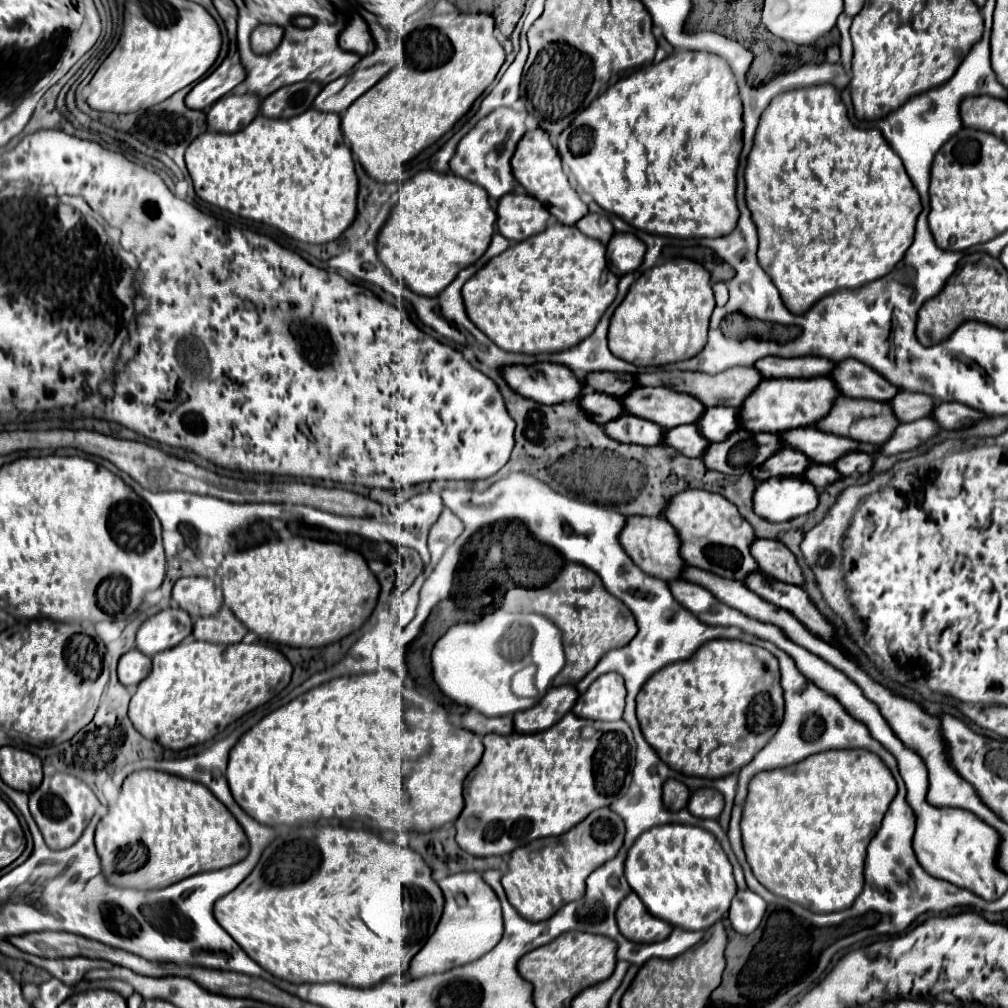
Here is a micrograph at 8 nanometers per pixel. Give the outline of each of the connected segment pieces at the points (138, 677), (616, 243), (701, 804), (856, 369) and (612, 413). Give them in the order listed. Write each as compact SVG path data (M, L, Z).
M134 648L120 658L118 678L124 686L136 686L150 674L150 668L152 668L152 660Z
M614 234L608 242L608 260L614 274L634 272L644 260L646 246L634 234Z
M700 788L692 792L686 808L698 818L718 818L724 808L724 796L714 788Z
M852 358L840 362L834 368L832 380L836 382L838 390L844 396L852 396L852 398L870 398L870 400L890 402L900 392L900 388L892 386L882 374L876 374L876 370Z
M588 390L580 398L580 406L596 424L608 424L608 422L624 416L624 412L626 412L620 398L612 398L608 394L600 394L594 390Z

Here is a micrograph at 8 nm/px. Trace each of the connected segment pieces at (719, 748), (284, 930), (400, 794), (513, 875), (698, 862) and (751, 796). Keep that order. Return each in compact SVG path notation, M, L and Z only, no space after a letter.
M716 638L704 642L690 660L680 660L652 674L638 694L638 722L648 744L676 772L720 778L738 772L776 734L784 714L778 660L768 650L744 640Z
M304 824L298 828L292 828L286 834L280 834L260 856L256 868L244 878L240 886L236 886L232 892L222 896L214 904L214 918L216 922L236 940L236 944L264 970L268 970L272 976L304 984L304 982L344 982L350 986L368 988L374 986L392 974L406 972L412 956L424 946L424 942L432 936L440 916L442 916L442 890L432 880L432 870L422 860L422 856L410 848L402 848L396 842L386 842L378 834L368 830L350 830L344 826L316 826L316 824Z
M378 670L334 678L262 718L230 750L226 778L238 806L268 826L292 826L318 818L362 818L376 828L430 832L460 816L462 782L480 762L482 752L478 734L464 728L456 728L454 734L442 708L438 712L438 706L426 704L420 694L402 684L396 672Z
M594 810L578 826L556 838L540 838L528 846L520 846L510 854L508 872L502 876L502 886L508 902L518 914L530 922L544 922L552 918L564 904L584 896L584 882L598 866L614 858L624 842L622 818L608 810Z
M664 824L664 826L646 830L628 850L628 856L624 862L624 876L630 888L644 902L648 912L684 930L708 930L714 922L718 922L728 912L730 900L736 894L736 882L732 876L730 860L724 854L716 836L708 830L688 826L688 824Z
M828 750L828 752L818 752L814 756L804 758L802 762L796 762L796 766L786 766L784 770L766 770L764 774L756 774L756 778L752 778L750 786L748 786L748 798L744 802L744 810L742 810L742 844L744 844L744 852L746 852L746 860L754 872L754 876L758 878L758 882L762 882L772 894L782 896L790 902L796 902L812 912L836 912L836 910L844 910L848 906L852 906L852 902L858 898L858 894L862 892L864 886L864 858L866 858L866 846L870 842L870 838L878 832L882 818L892 802L892 798L896 796L896 782L890 774L890 770L884 766L884 762L868 750Z

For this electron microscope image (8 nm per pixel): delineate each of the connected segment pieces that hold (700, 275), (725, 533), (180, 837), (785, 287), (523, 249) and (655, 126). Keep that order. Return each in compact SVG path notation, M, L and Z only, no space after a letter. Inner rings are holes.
M676 260L646 270L616 308L608 346L616 358L634 366L664 366L696 356L706 344L708 320L714 310L714 292L708 270L694 260Z
M684 490L676 494L666 506L664 518L678 532L682 540L680 556L688 566L696 566L700 570L708 570L712 574L738 582L744 582L748 574L760 570L750 554L752 540L756 540L756 532L752 530L752 526L748 526L746 518L740 516L738 508L732 506L732 502L728 502L724 496L706 490Z
M138 770L124 780L118 800L98 822L96 850L102 860L102 872L110 884L120 888L152 890L170 886L198 872L218 870L240 862L248 854L248 838L228 808L206 786L168 772Z
M820 84L820 86L808 86L808 88L796 88L778 94L770 106L764 110L756 136L754 136L754 146L748 156L748 166L746 166L746 204L752 212L754 224L758 226L758 238L760 238L760 248L758 248L758 262L760 266L768 272L772 282L776 284L786 308L792 314L804 314L812 304L816 304L820 298L826 294L838 290L838 288L858 288L868 282L874 282L882 276L886 276L906 254L914 240L914 224L916 218L922 210L920 206L920 196L910 182L902 160L898 154L890 148L890 144L884 140L880 130L858 130L846 116L846 106L842 104L842 98L838 90L832 84Z
M552 224L544 232L512 244L500 256L492 258L462 288L466 314L472 324L506 352L550 354L568 350L592 334L606 308L616 298L618 276L608 270L606 246L584 236L576 226Z
M674 52L672 56L664 58L660 64L644 66L636 72L632 72L628 78L618 80L614 86L606 90L604 96L596 98L588 106L588 110L580 112L578 118L570 124L570 134L568 134L568 152L570 156L562 156L570 172L574 174L576 182L584 192L588 192L594 202L604 208L606 212L612 212L620 216L624 222L630 226L644 230L648 234L660 234L660 236L680 236L680 238L716 238L716 236L726 236L738 222L738 208L736 208L736 168L738 168L738 156L742 150L742 102L738 96L738 86L736 80L730 72L730 66L724 58L710 54L710 52Z

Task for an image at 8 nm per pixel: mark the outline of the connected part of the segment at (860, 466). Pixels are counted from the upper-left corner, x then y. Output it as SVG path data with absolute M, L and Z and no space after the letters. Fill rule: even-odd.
M850 452L844 458L840 458L834 468L842 476L852 476L852 474L868 474L872 470L872 456L864 452Z

